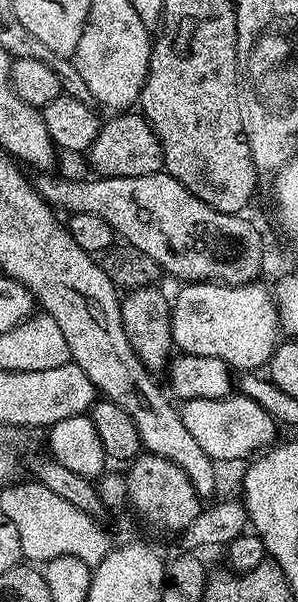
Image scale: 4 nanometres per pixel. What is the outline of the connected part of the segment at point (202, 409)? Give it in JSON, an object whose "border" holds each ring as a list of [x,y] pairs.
{"border":[[[239,393],[227,395],[225,399],[189,399],[179,408],[182,417],[182,425],[186,425],[186,430],[190,432],[190,437],[198,441],[202,453],[206,453],[213,461],[220,459],[244,459],[255,456],[265,449],[273,446],[277,442],[276,429],[278,422],[258,401],[250,401],[250,397]]]}

